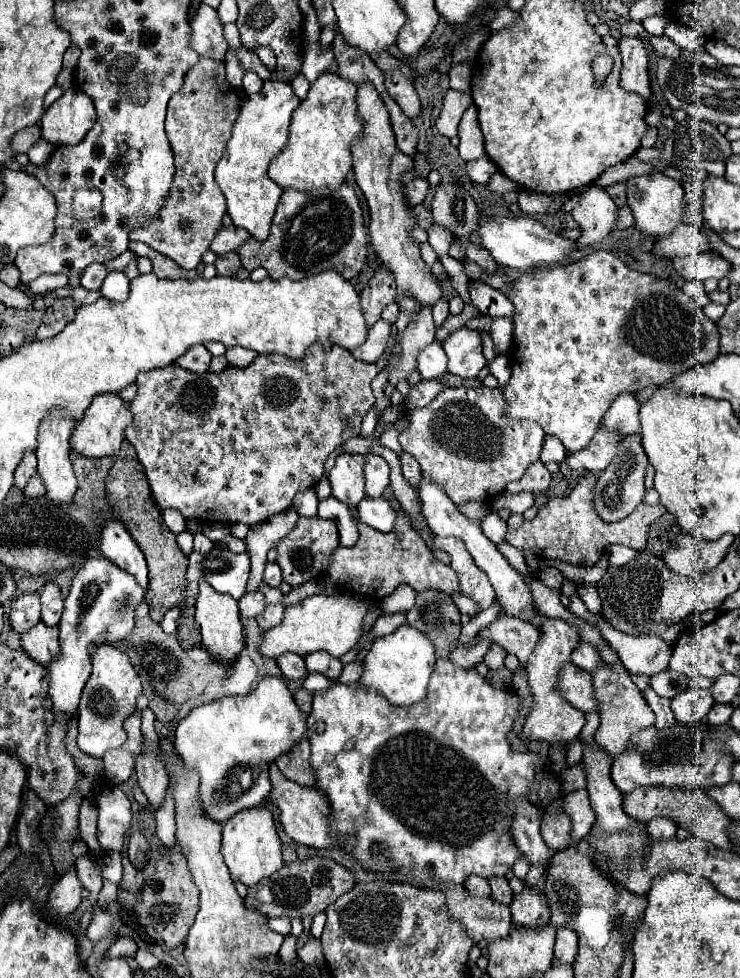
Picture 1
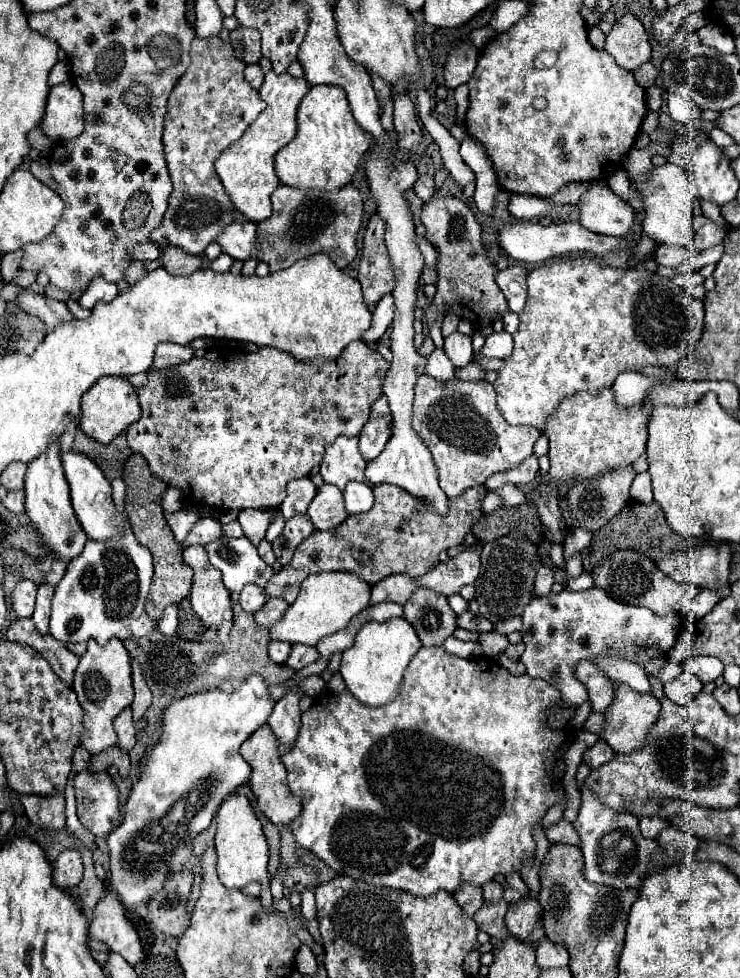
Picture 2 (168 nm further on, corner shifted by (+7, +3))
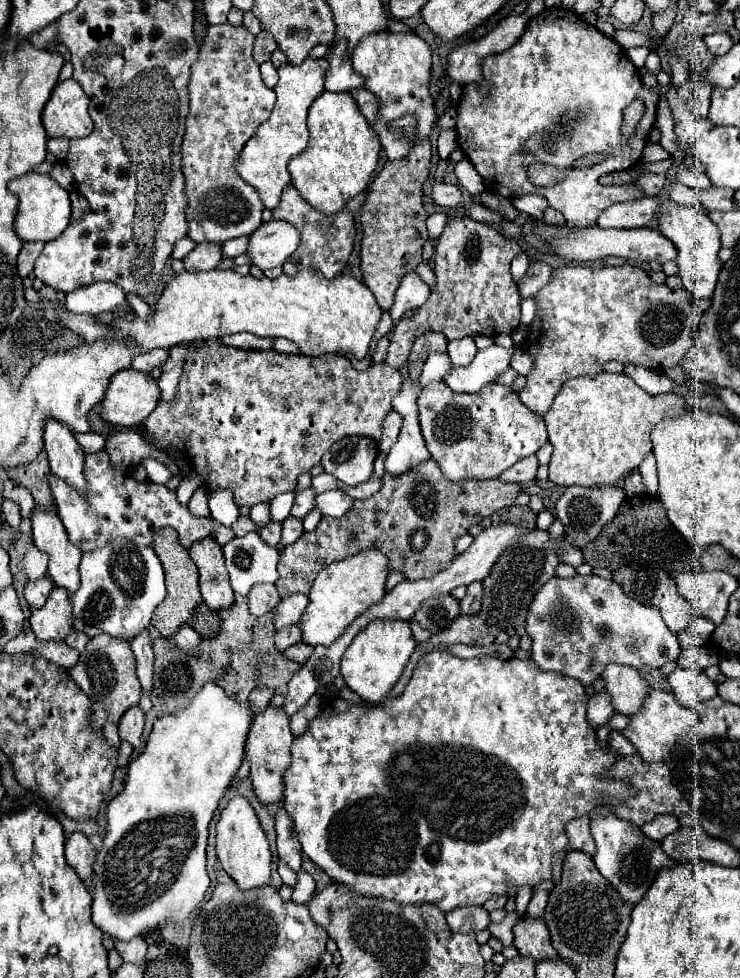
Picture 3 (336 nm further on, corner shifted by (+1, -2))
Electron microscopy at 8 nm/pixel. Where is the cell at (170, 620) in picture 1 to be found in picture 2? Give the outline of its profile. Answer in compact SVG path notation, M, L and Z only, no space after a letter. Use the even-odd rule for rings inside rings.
M167 606L163 617L158 621L157 627L161 633L167 636L176 637L179 625L178 609L176 606Z

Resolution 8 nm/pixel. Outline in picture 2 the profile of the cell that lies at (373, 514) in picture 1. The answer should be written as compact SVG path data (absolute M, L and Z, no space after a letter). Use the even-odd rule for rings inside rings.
M347 483L347 489L343 491L345 507L351 515L367 513L373 507L373 489L367 483Z

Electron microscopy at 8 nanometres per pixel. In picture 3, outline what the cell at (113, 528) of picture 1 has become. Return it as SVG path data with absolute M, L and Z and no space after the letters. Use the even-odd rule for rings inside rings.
M47 418L43 428L43 440L51 472L61 476L63 480L69 480L75 488L81 488L81 484L85 484L85 476L81 472L85 458L73 432L59 420Z

